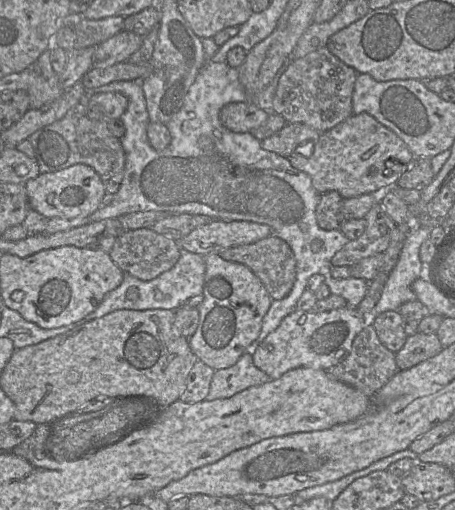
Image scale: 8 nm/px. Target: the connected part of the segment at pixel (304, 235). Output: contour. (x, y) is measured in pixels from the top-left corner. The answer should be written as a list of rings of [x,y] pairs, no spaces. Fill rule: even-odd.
[[[207,61],[204,64],[182,107],[166,123],[171,142],[160,151],[150,145],[147,137],[150,120],[142,84],[142,79],[115,81],[89,91],[89,95],[118,92],[128,99],[128,107],[119,118],[125,126],[125,134],[120,139],[125,152],[123,179],[113,202],[93,212],[89,222],[119,218],[136,211],[164,211],[205,215],[219,220],[249,221],[271,227],[273,235],[286,242],[295,256],[296,280],[285,298],[272,300],[251,349],[296,310],[297,302],[314,274],[324,277],[332,294],[343,297],[349,307],[357,308],[368,291],[369,282],[352,276],[346,279],[331,276],[331,259],[349,240],[339,229],[326,231],[319,227],[315,210],[321,194],[313,187],[311,178],[292,167],[287,158],[263,149],[251,133],[232,132],[219,119],[220,111],[226,104],[249,101],[249,95],[239,81],[238,68],[229,66],[227,62]],[[314,241],[322,243],[318,252],[312,251]]]

